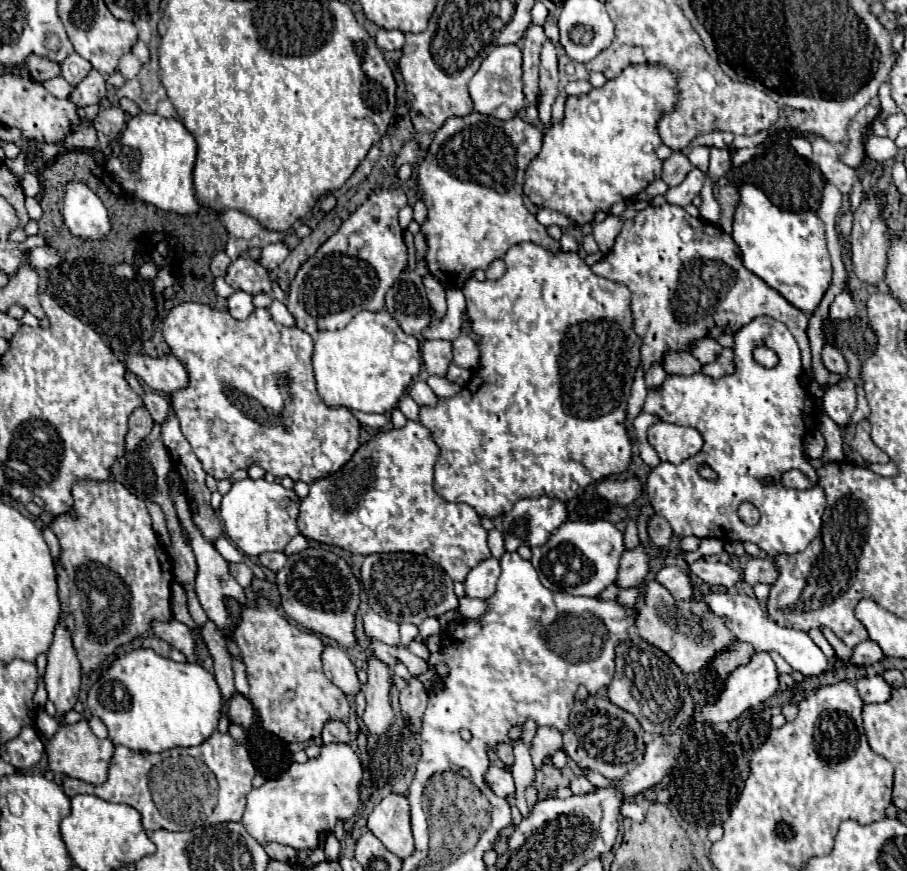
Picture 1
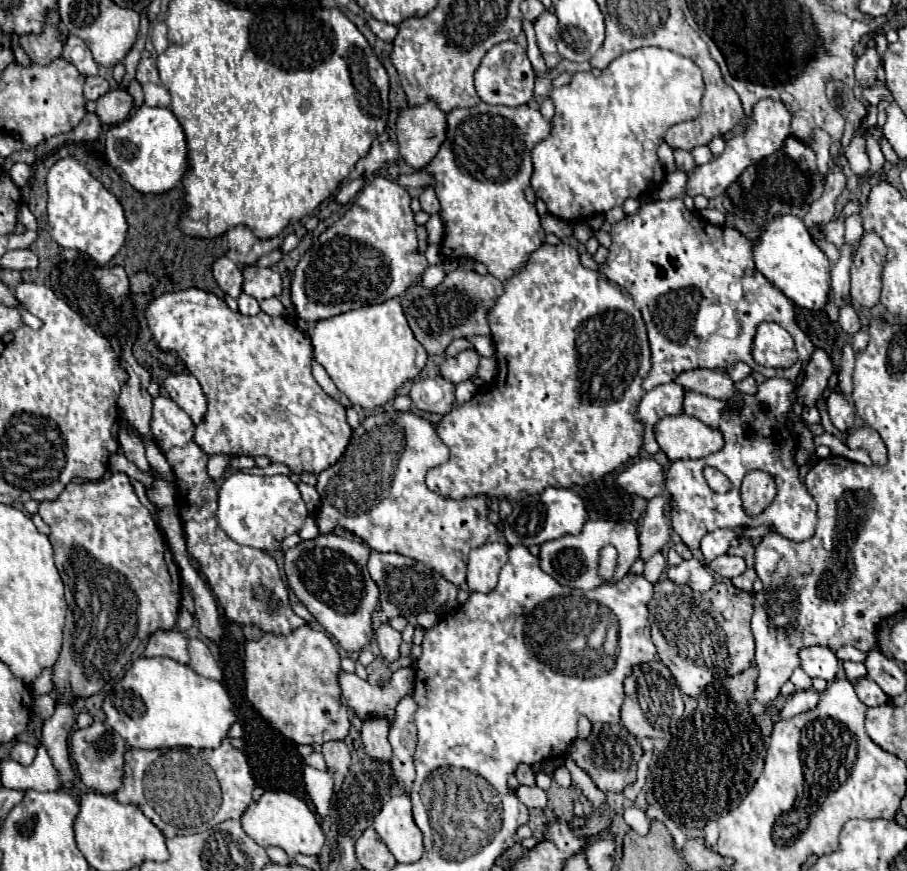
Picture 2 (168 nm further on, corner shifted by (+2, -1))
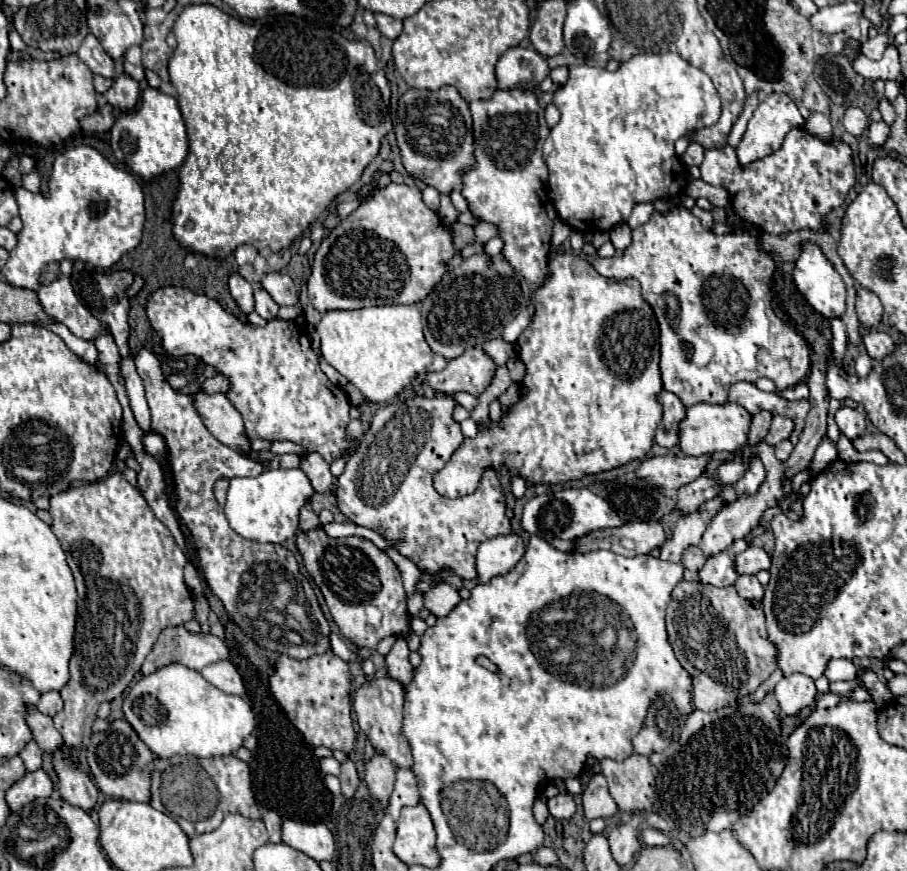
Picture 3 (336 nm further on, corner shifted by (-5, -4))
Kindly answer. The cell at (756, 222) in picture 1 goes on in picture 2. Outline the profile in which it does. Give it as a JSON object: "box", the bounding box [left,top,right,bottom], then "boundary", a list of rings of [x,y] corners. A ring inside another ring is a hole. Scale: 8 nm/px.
{"box":[754,215,830,309],"boundary":[[[774,215],[766,221],[754,243],[756,269],[778,287],[794,305],[804,309],[822,309],[830,293],[830,261],[818,249],[802,219],[794,215]]]}

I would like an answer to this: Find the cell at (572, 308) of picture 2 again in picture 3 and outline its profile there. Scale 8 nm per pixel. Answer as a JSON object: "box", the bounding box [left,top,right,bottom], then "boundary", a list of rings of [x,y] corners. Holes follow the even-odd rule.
{"box":[435,254,663,498],"boundary":[[[557,254],[549,262],[549,274],[551,274],[549,280],[533,296],[533,302],[537,306],[535,318],[533,318],[531,326],[517,340],[519,356],[527,364],[527,374],[521,382],[521,400],[509,412],[503,414],[501,422],[491,422],[491,426],[479,428],[477,438],[465,438],[461,448],[447,462],[447,466],[435,474],[435,490],[447,498],[459,498],[459,496],[473,494],[475,488],[479,486],[483,468],[499,468],[501,464],[507,464],[511,472],[519,472],[529,484],[535,484],[535,482],[559,484],[565,480],[575,480],[575,478],[583,478],[587,474],[597,474],[603,470],[623,466],[635,458],[641,460],[653,446],[655,430],[657,430],[657,426],[661,422],[661,414],[663,414],[663,408],[657,400],[657,396],[663,390],[661,374],[659,374],[659,324],[657,324],[657,318],[653,316],[651,306],[641,296],[641,286],[635,282],[605,278],[585,258],[581,258],[577,254]]]}

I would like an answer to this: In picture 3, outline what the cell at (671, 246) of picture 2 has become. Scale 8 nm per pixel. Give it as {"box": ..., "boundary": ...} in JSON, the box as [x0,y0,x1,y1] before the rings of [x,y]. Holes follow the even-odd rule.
{"box":[593,206,811,408],"boundary":[[[677,206],[673,208],[667,216],[663,214],[653,214],[651,220],[639,228],[633,230],[633,244],[625,250],[623,258],[595,258],[593,260],[593,268],[601,274],[601,276],[607,276],[607,278],[615,278],[615,280],[625,280],[625,278],[635,278],[641,282],[641,288],[643,288],[643,298],[651,304],[657,320],[659,320],[659,330],[661,330],[661,376],[663,376],[663,386],[665,390],[677,394],[683,404],[689,408],[693,404],[699,404],[699,402],[709,402],[709,404],[725,404],[727,402],[727,392],[729,388],[739,382],[739,380],[745,380],[745,382],[755,382],[757,378],[765,376],[769,380],[775,382],[777,390],[785,390],[785,388],[791,388],[799,382],[803,382],[809,374],[809,368],[811,368],[811,360],[809,360],[809,346],[807,342],[799,336],[799,334],[777,334],[779,332],[779,318],[775,316],[773,308],[771,308],[771,298],[769,298],[769,278],[771,274],[775,272],[775,264],[773,264],[773,258],[765,252],[759,250],[757,246],[757,238],[743,232],[743,234],[723,234],[723,236],[715,236],[713,232],[705,230],[699,222],[699,218],[695,218],[687,208],[683,206]]]}

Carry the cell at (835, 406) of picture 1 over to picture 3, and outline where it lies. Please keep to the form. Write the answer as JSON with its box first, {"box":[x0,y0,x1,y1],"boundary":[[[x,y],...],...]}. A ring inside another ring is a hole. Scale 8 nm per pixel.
{"box":[835,406,867,440],"boundary":[[[841,406],[835,412],[835,422],[837,422],[841,434],[845,434],[849,440],[855,440],[855,438],[863,436],[865,434],[865,428],[867,428],[865,414],[861,410],[847,408],[847,406]]]}

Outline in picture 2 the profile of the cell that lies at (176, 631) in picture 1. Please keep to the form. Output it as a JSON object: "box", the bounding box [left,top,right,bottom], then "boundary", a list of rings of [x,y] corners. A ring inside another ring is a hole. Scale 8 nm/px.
{"box":[188,637,222,681],"boundary":[[[190,637],[188,639],[188,653],[190,653],[190,667],[202,675],[202,677],[208,677],[208,679],[216,679],[220,681],[222,679],[222,671],[218,667],[218,663],[214,661],[210,649],[196,637]]]}

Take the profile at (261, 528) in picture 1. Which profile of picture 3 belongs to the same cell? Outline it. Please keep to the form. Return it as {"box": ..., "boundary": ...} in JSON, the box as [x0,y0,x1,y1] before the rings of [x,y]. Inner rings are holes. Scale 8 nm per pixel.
{"box":[223,468,313,544],"boundary":[[[301,468],[263,470],[263,474],[255,478],[231,478],[223,508],[231,528],[239,536],[255,542],[283,544],[297,534],[299,510],[309,496],[313,496],[313,486]]]}

